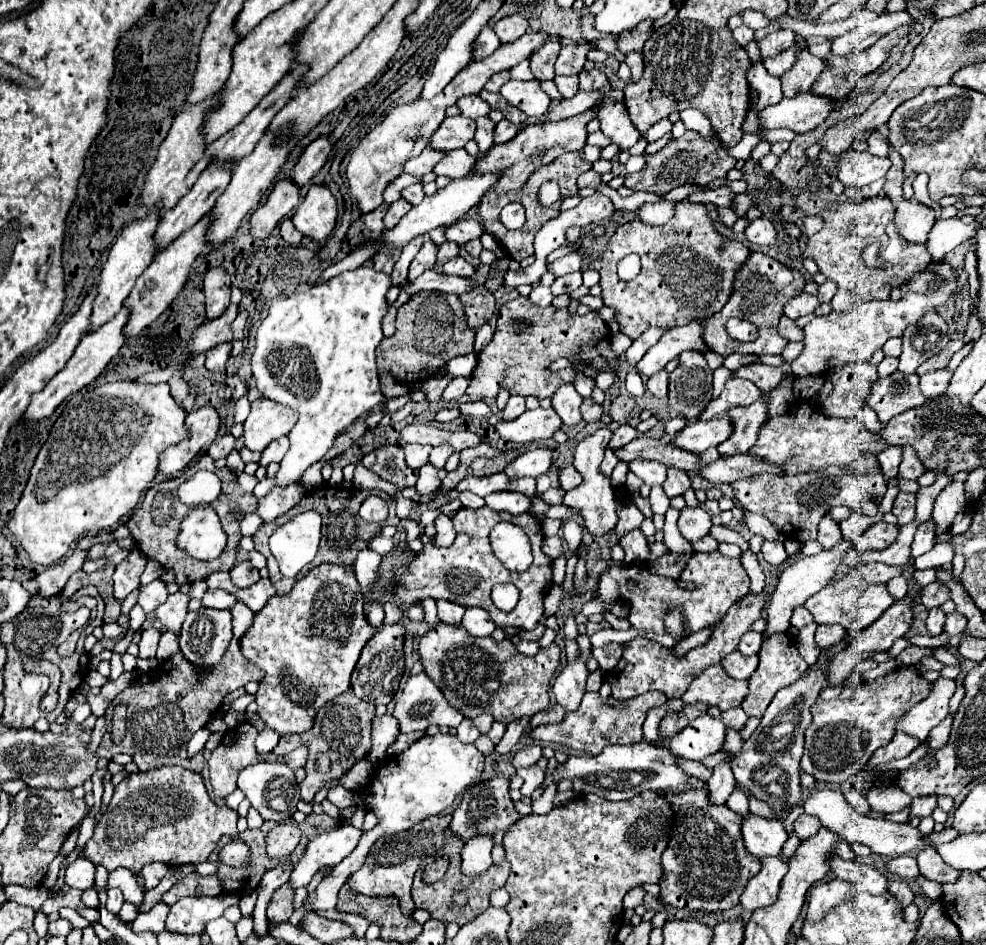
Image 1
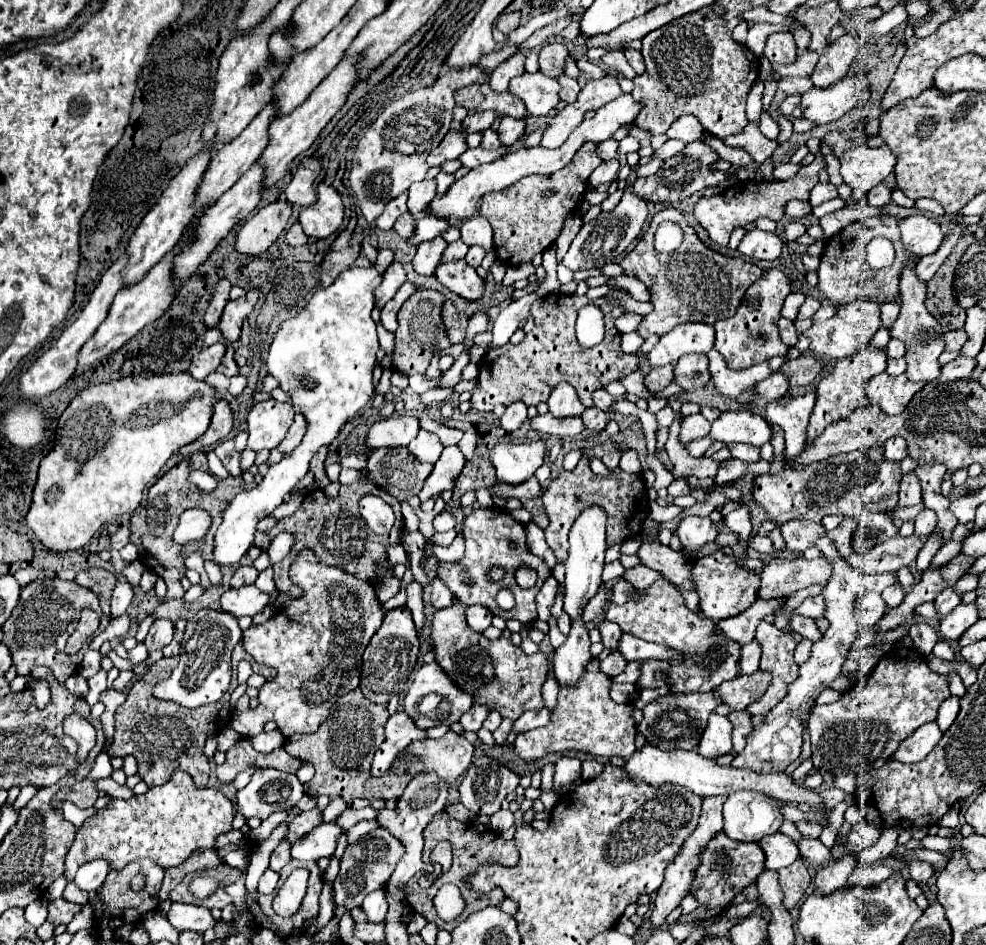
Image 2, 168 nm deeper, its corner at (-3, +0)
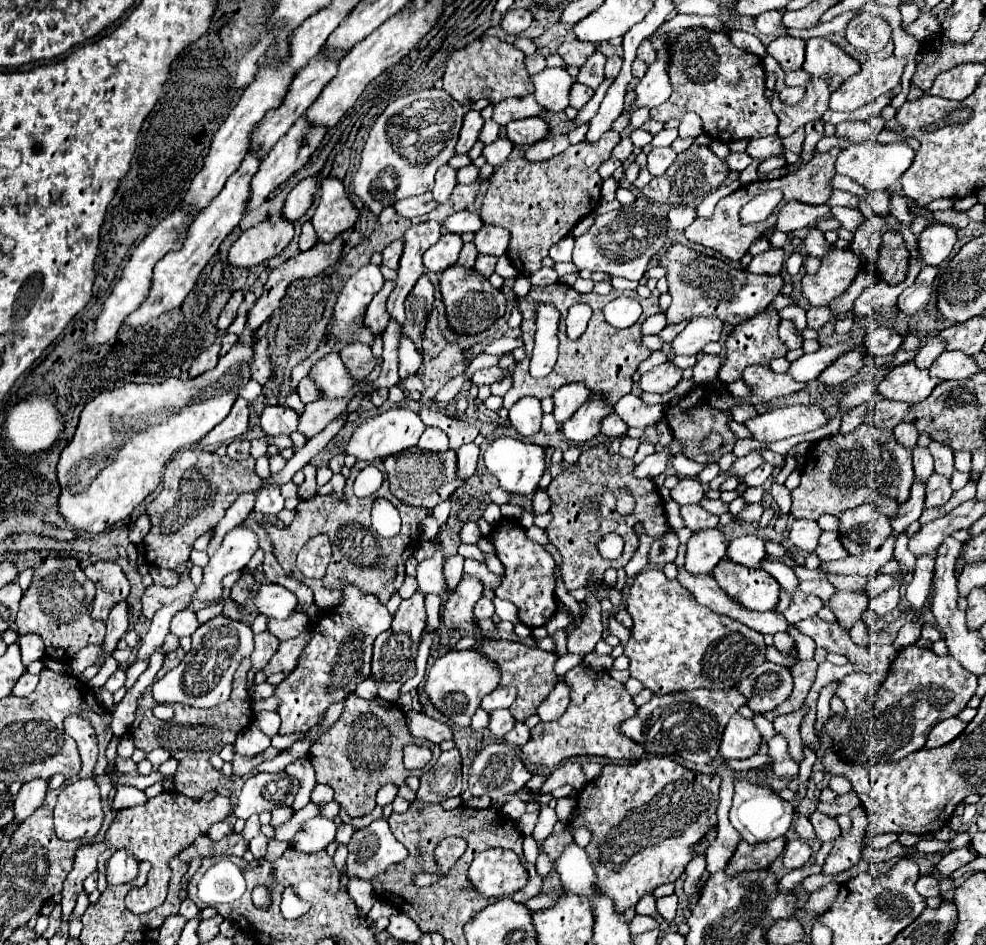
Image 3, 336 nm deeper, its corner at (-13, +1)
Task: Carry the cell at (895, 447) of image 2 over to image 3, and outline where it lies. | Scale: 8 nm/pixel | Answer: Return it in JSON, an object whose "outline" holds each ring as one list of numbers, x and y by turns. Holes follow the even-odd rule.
{"outline":[[901,421,901,423,897,425,897,429,893,429,893,435,895,435,895,439,897,439,901,445,905,445,907,449,913,449,913,445,917,443,919,431,915,429,913,423,905,423,905,421]]}

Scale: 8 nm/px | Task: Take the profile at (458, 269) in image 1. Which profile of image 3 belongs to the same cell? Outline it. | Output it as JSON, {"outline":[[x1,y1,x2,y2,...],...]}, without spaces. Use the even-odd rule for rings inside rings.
{"outline":[[453,265,445,269,439,277,439,291,445,305,445,317,449,329,457,335,477,335,489,329,499,317,505,315,505,295,495,289,487,277,479,275,475,269,465,269,461,265]]}

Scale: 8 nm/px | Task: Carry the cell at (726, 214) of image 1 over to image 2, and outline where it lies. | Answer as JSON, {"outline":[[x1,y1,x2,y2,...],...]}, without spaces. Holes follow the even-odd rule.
{"outline":[[815,158,809,166,803,166,795,178,787,180,787,182,739,182,731,188,727,188,725,192,711,196,711,198,701,198,695,204,695,218,701,222,701,226,707,228,709,236,719,244,719,246,727,246,729,244,729,236,733,232,735,226,745,226,755,222,759,216,767,216,775,222,779,222,785,216,785,204,791,198,797,200,809,200,809,190,819,182,817,174,823,168,823,160]]}

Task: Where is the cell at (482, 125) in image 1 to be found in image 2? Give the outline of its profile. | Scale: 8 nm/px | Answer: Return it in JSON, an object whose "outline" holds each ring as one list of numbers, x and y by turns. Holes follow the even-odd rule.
{"outline":[[483,130,481,132,483,134,483,142,481,142,481,148,485,148,485,150,497,150,499,146,501,146,501,142,499,142,499,136,497,136,497,132,495,130]]}

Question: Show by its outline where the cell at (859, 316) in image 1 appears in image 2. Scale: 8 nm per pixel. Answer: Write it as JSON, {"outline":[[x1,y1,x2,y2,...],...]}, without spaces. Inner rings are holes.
{"outline":[[857,300,845,306,837,308,837,314,829,320,823,322,813,322,811,328,805,332,805,336,811,340,809,344,809,354,813,354,817,360,841,360,847,356,857,354,861,348,865,348,873,334,881,328,881,312,879,312,879,304,871,302,871,300]]}

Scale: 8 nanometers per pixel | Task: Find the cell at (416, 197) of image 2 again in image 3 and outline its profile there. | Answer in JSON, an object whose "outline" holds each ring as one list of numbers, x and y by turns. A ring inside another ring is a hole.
{"outline":[[443,165,439,171,437,171,437,181,435,181,435,187,433,187,433,199,437,203,445,203,453,191,453,187,457,185,457,169,453,169,451,165]]}

